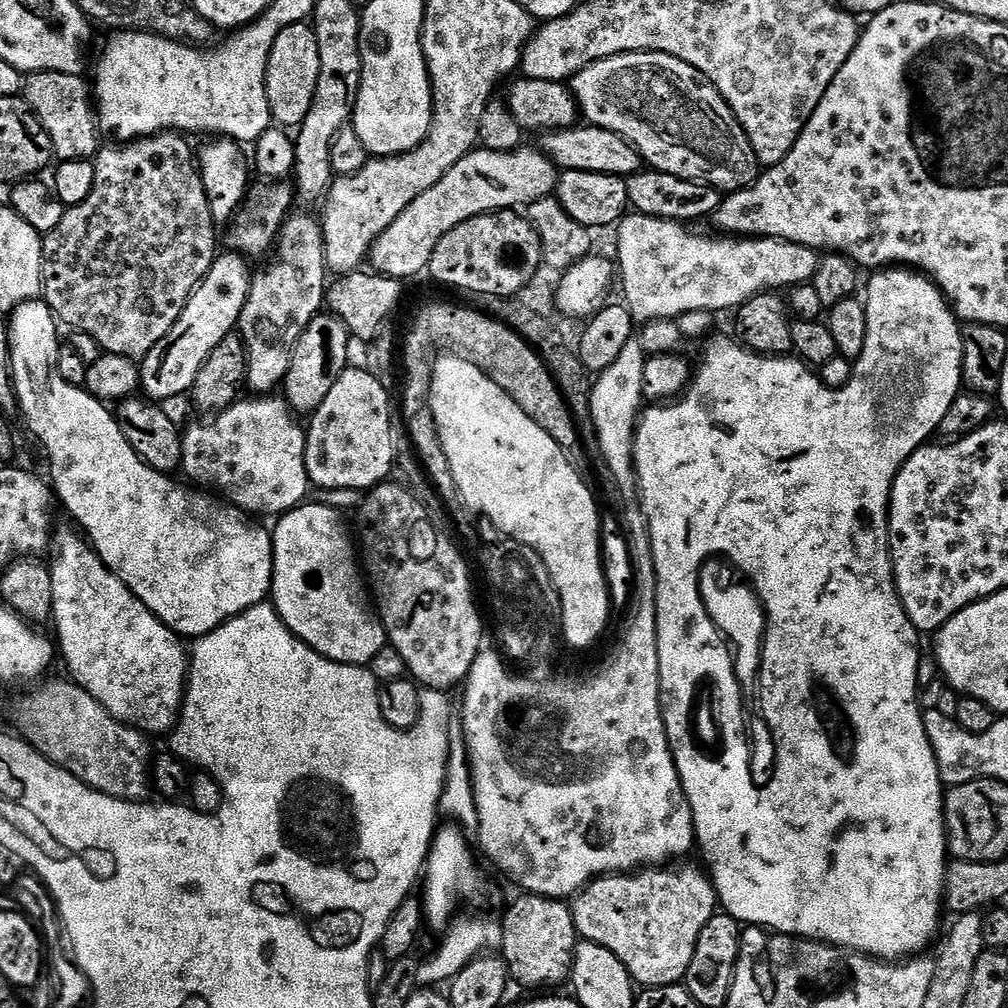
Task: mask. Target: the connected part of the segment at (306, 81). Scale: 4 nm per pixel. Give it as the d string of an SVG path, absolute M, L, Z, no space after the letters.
M311 23L286 26L274 38L266 66L266 98L270 102L273 121L285 130L299 129L300 123L310 114L314 90L318 86L318 38Z

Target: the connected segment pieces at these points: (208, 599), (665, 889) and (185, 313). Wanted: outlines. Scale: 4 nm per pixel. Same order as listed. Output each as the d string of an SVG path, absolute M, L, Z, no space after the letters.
M37 298L27 300L11 309L10 319L8 320L8 342L10 348L10 362L12 363L12 384L16 388L16 403L19 415L24 415L24 420L28 423L28 428L40 439L40 444L44 447L44 452L48 455L48 464L52 467L51 487L55 495L64 503L64 508L81 524L79 527L86 533L87 539L100 556L100 561L112 571L120 581L133 592L145 606L159 618L166 627L181 637L199 638L208 632L225 624L227 620L232 620L235 616L240 616L246 610L250 610L255 604L265 603L269 599L272 591L272 532L264 529L263 523L249 518L239 508L229 507L227 503L213 498L200 490L193 490L191 487L183 488L180 484L172 481L171 475L159 472L150 467L141 456L126 442L126 434L118 426L113 409L105 401L95 400L95 398L84 391L78 384L66 382L66 378L56 375L58 366L58 354L62 347L60 341L61 329L58 327L56 315L48 309L43 299Z
M653 866L631 874L599 877L576 893L570 904L577 933L598 946L606 946L606 950L626 966L633 981L644 988L670 986L683 981L690 958L694 958L694 946L698 946L702 926L706 926L706 922L718 912L716 887L701 869L701 873L696 868L680 868L677 872L674 869L672 866Z
M231 250L217 255L212 268L204 276L204 281L194 290L186 302L178 322L144 356L140 364L140 388L143 395L153 402L165 402L175 396L191 393L194 378L202 370L202 362L210 358L210 350L222 342L222 338L233 335L239 325L242 306L246 306L248 287L252 284L253 273L248 272L249 261L240 253Z

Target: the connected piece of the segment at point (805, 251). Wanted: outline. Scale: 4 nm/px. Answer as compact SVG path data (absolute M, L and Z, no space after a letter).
M633 211L631 214L625 215L624 219L618 225L620 237L616 240L616 252L620 255L618 259L618 284L624 287L624 296L622 296L623 303L628 305L632 312L632 319L636 322L647 322L649 320L675 320L677 316L686 314L690 310L706 310L713 314L719 314L729 308L735 310L750 298L760 295L761 292L769 290L791 290L797 284L807 284L813 279L816 272L818 261L817 249L807 248L798 242L786 242L778 238L770 238L769 236L745 236L743 238L733 238L727 234L720 234L716 236L703 236L700 232L687 232L683 223L674 220L663 220L662 218L650 218L644 216L638 211Z

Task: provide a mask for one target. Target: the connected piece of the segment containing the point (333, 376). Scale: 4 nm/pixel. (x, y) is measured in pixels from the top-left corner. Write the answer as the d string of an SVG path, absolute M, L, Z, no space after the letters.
M331 314L316 316L304 327L304 332L298 338L298 346L294 346L292 351L290 370L282 385L282 395L292 407L293 413L315 412L322 398L330 394L330 386L334 386L344 369L349 367L348 340L350 333L347 326Z

